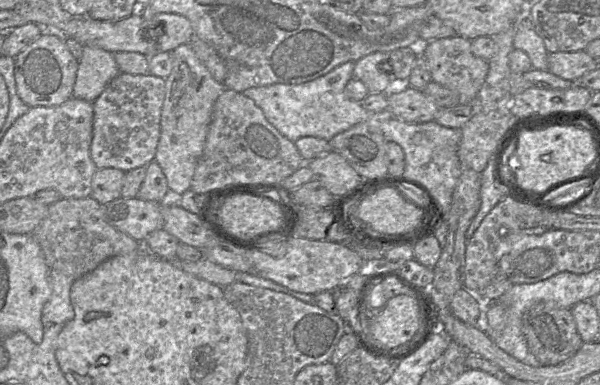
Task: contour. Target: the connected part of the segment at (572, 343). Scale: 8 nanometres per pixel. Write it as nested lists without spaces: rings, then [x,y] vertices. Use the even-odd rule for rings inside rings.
[[[535,302],[522,316],[522,332],[531,353],[540,366],[558,365],[571,358],[582,346],[571,309],[559,307],[553,302]]]

